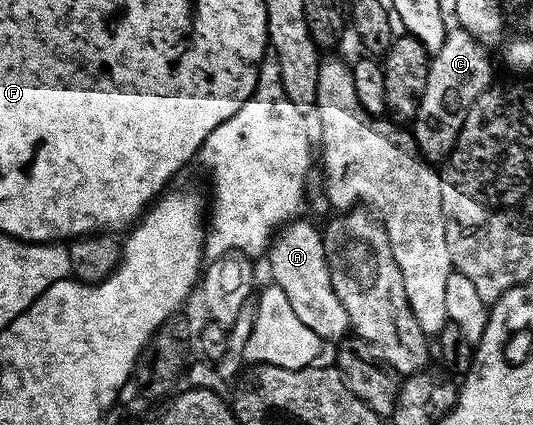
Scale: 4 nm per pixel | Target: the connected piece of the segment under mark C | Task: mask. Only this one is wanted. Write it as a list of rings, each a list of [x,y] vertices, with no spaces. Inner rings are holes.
[[[459,27],[449,28],[442,47],[431,54],[426,75],[426,91],[414,122],[416,146],[424,160],[443,163],[448,160],[464,126],[469,107],[493,84],[492,61],[483,44]]]

